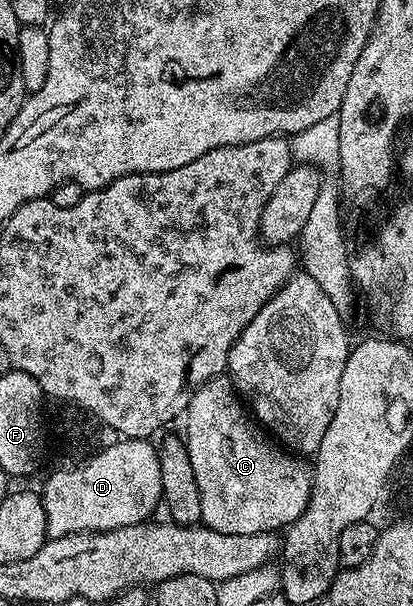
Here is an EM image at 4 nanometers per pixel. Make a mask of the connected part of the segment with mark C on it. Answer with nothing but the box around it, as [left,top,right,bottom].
[186,376,312,535]

